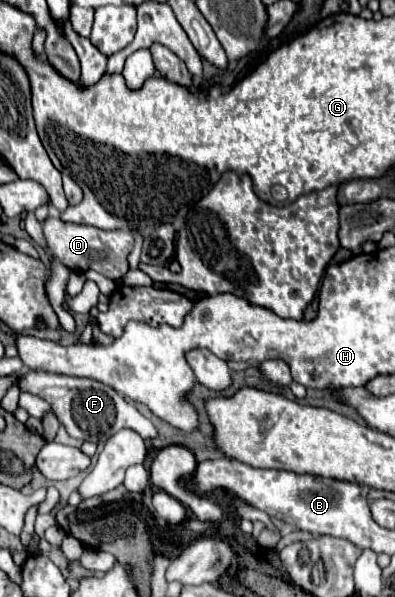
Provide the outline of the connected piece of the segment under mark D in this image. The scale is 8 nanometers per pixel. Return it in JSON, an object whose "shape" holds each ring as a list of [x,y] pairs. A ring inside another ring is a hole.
{"shape":[[[47,217],[43,221],[43,235],[49,251],[69,269],[87,271],[95,269],[109,279],[119,279],[127,273],[127,255],[133,249],[131,231],[103,231],[91,225],[77,225],[61,221],[59,217]]]}

